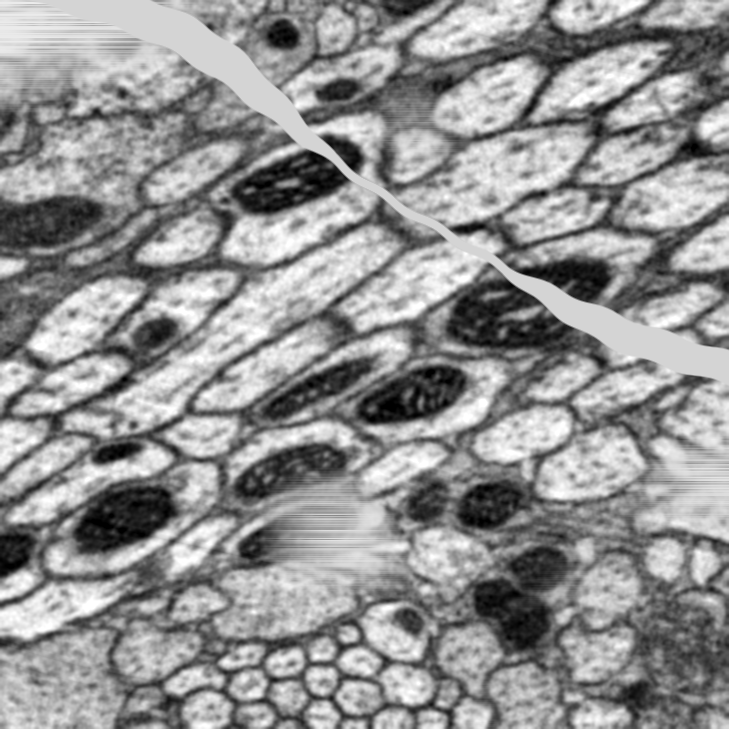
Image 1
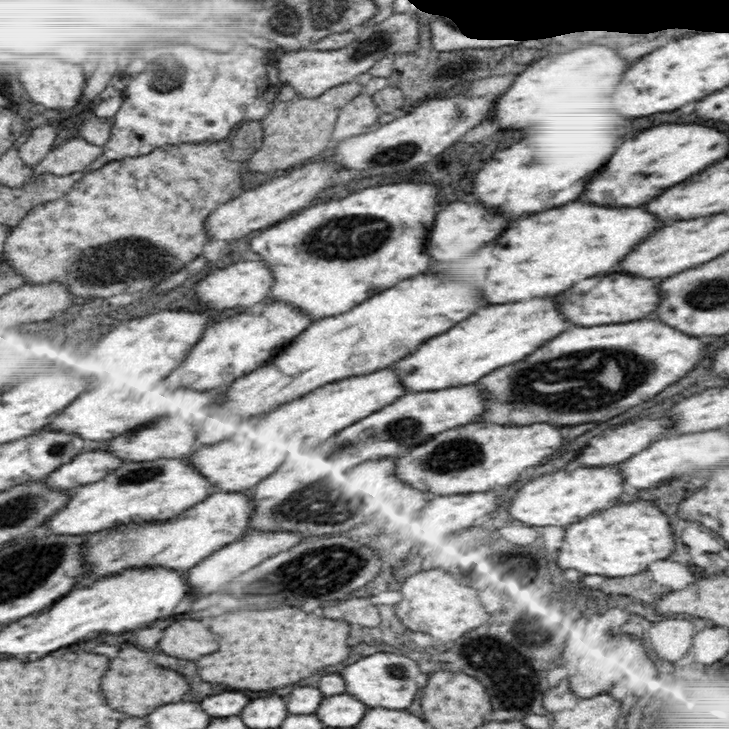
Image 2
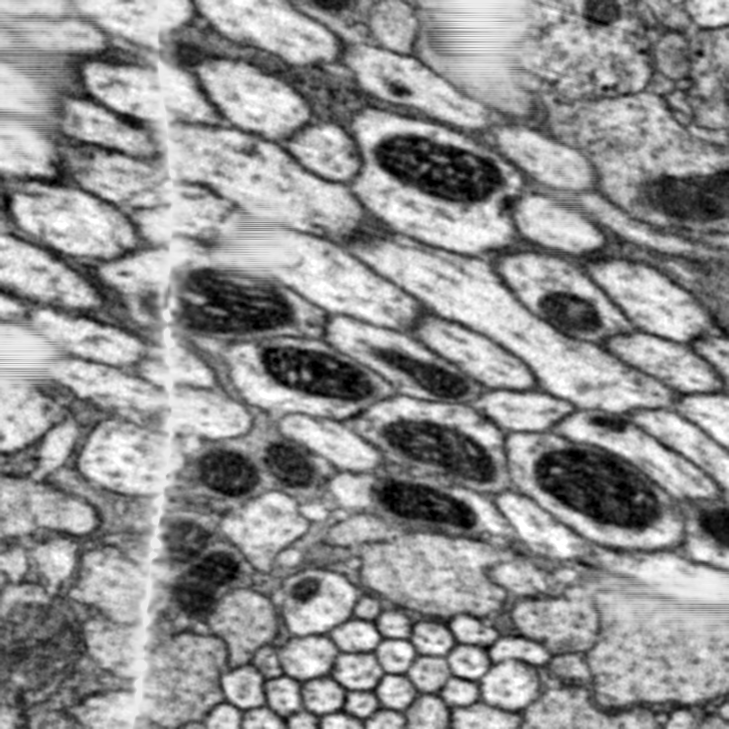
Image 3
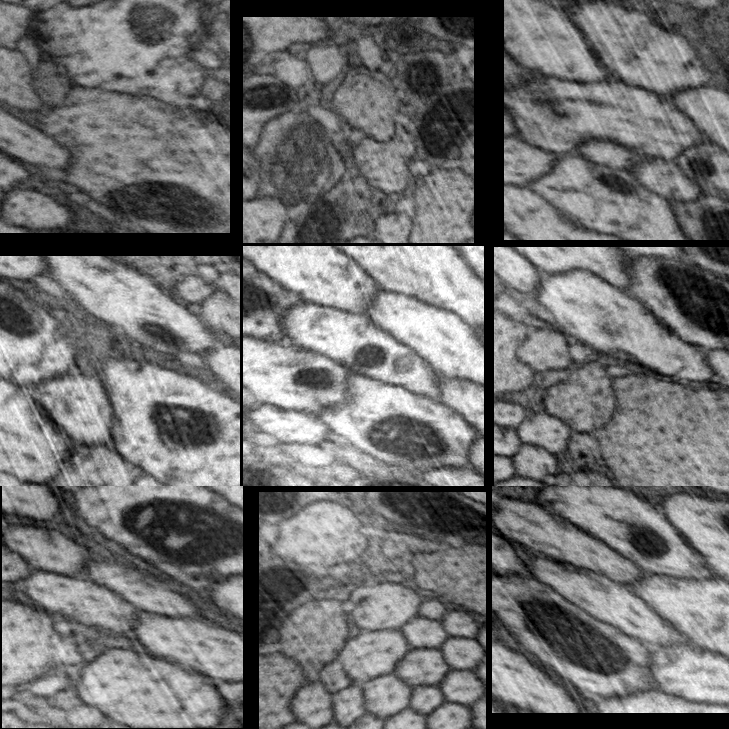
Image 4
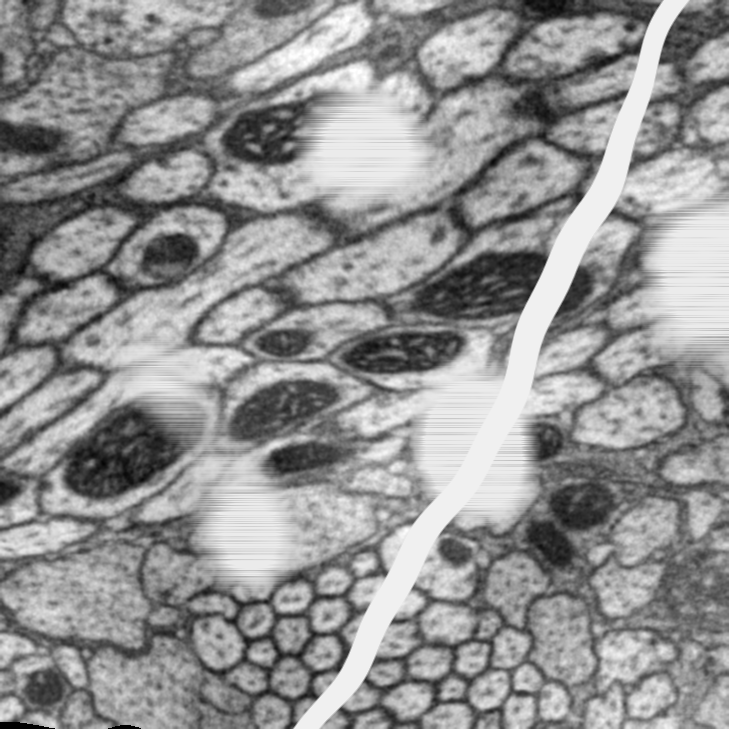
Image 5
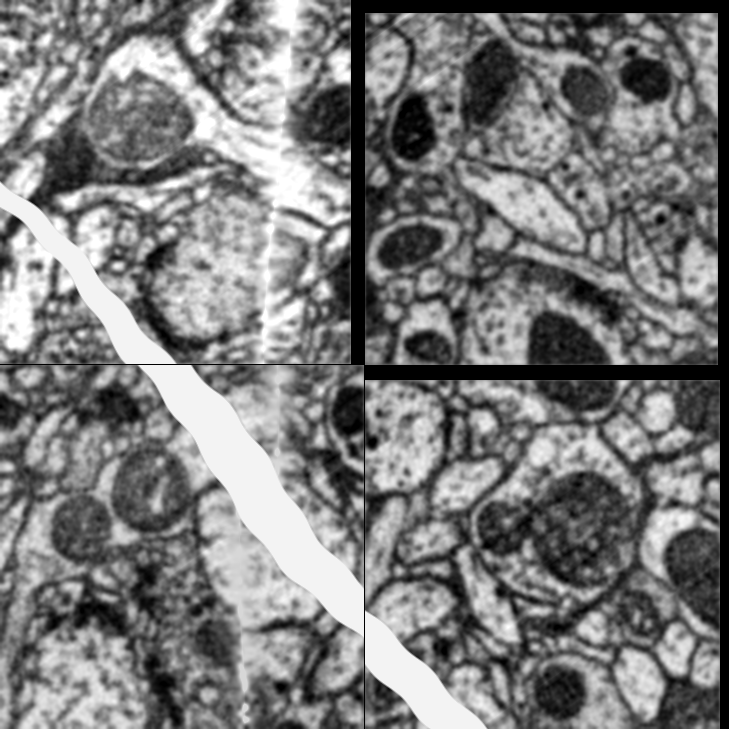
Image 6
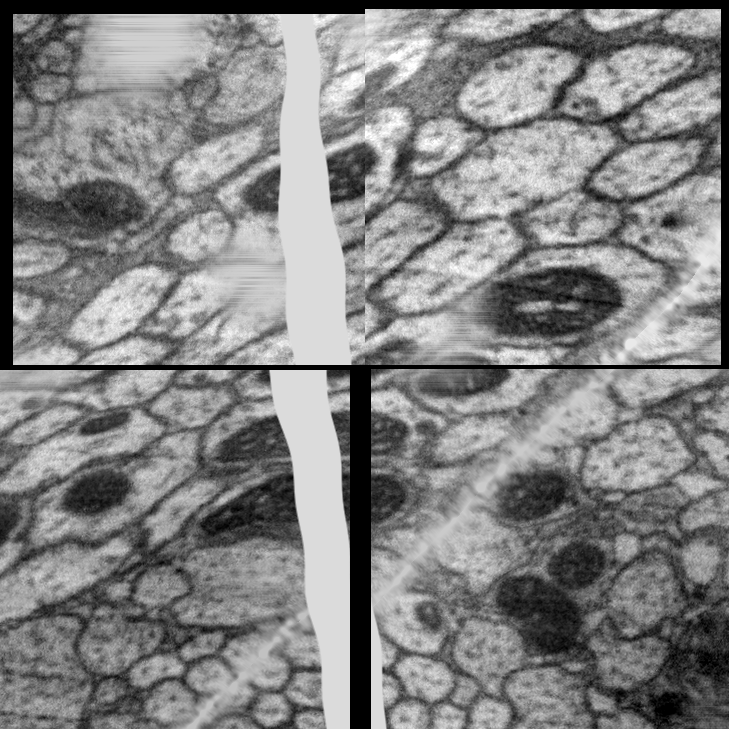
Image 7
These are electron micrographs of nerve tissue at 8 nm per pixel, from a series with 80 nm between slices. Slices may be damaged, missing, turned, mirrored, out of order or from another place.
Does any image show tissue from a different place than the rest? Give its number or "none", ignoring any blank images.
6

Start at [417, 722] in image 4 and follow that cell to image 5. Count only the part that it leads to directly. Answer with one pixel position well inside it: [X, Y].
[407, 701]

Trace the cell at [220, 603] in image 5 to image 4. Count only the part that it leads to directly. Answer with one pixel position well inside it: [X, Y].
[542, 430]

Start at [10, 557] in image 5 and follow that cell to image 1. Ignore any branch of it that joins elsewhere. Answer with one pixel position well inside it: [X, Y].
[57, 602]

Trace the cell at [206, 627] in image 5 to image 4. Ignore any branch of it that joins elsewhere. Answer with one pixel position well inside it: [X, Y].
[535, 462]

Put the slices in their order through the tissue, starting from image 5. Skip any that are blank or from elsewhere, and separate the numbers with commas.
5, 3, 1, 7, 2, 4

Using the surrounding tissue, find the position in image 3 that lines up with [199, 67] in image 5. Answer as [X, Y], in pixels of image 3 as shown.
[533, 111]

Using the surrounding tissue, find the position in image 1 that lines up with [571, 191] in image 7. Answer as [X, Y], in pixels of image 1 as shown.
[569, 184]

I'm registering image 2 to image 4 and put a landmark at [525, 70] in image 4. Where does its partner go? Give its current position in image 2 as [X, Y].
[255, 379]

